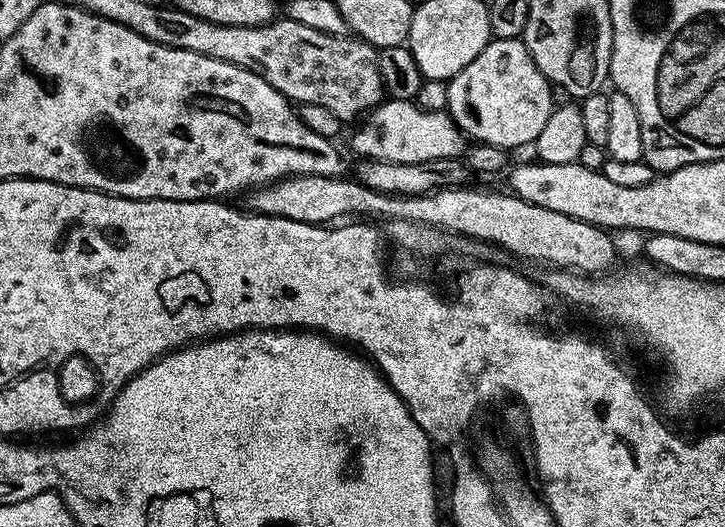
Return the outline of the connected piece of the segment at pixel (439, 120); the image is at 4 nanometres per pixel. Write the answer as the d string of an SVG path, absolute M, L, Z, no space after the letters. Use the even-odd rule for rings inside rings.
M385 99L353 128L356 129L352 132L352 148L360 155L358 157L365 161L382 160L386 163L430 164L433 160L454 160L463 157L466 149L466 137L447 111L428 112L411 100Z

